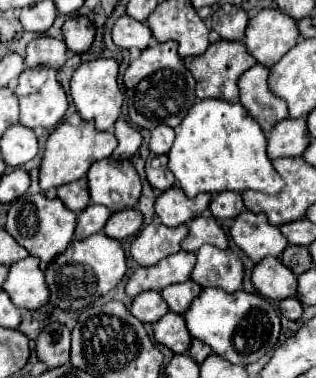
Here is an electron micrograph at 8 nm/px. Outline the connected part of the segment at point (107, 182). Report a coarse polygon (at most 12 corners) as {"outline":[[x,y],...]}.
{"outline":[[130,161],[88,169],[90,199],[112,213],[136,207],[142,191]]}

